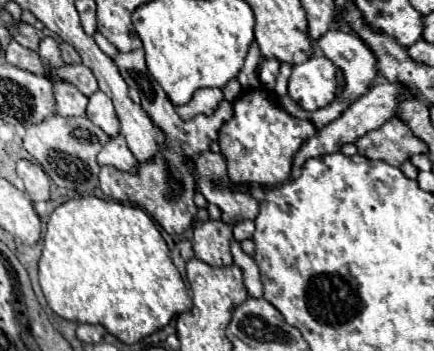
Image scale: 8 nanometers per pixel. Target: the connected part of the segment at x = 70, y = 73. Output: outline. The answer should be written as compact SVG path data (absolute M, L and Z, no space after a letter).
M79 64L79 66L63 66L63 68L53 70L49 74L55 80L69 80L69 82L73 82L85 96L91 96L93 92L99 90L93 72L87 66L83 66L83 64Z

